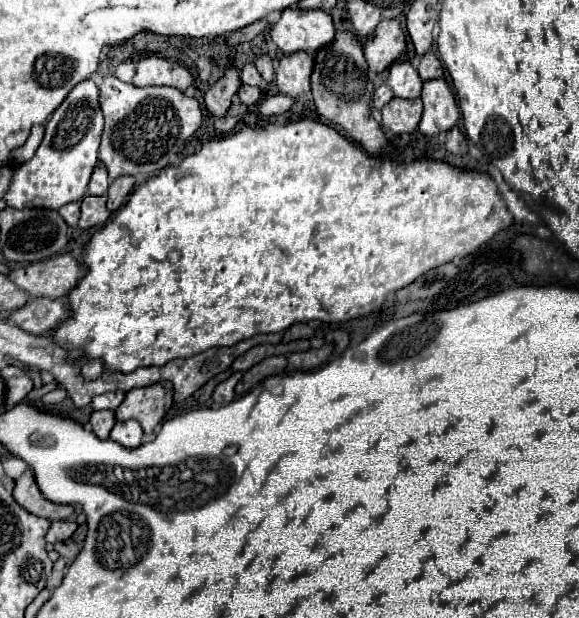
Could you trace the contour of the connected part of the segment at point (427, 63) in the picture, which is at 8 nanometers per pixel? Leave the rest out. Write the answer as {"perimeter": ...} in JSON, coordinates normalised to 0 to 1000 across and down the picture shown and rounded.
{"perimeter":[[[739,83],[729,95],[725,95],[725,105],[722,105],[722,118],[732,131],[739,128],[750,128],[750,125],[763,125],[767,121],[767,112],[763,112],[763,102],[756,99],[756,92]]]}

